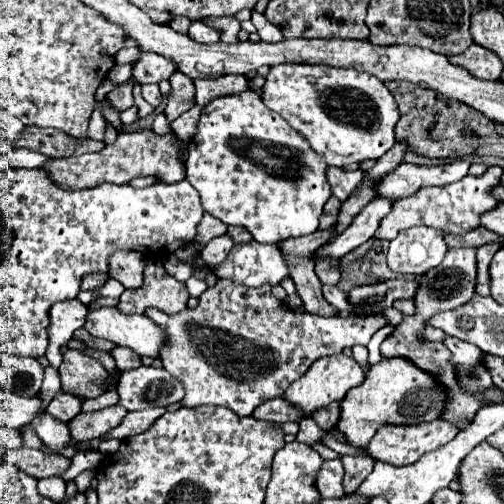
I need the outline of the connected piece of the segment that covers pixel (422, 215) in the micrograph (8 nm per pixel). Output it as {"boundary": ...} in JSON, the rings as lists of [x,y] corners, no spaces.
{"boundary":[[[491,165],[485,171],[485,175],[481,175],[481,177],[463,177],[451,185],[419,189],[419,193],[393,203],[391,213],[381,221],[373,239],[389,239],[391,241],[399,231],[417,227],[417,225],[427,225],[427,227],[435,227],[439,231],[449,231],[449,233],[459,233],[459,235],[469,229],[475,229],[481,225],[479,215],[485,213],[487,209],[495,209],[499,205],[499,201],[495,201],[487,191],[499,183],[501,175],[503,175],[503,169],[497,165]]]}

